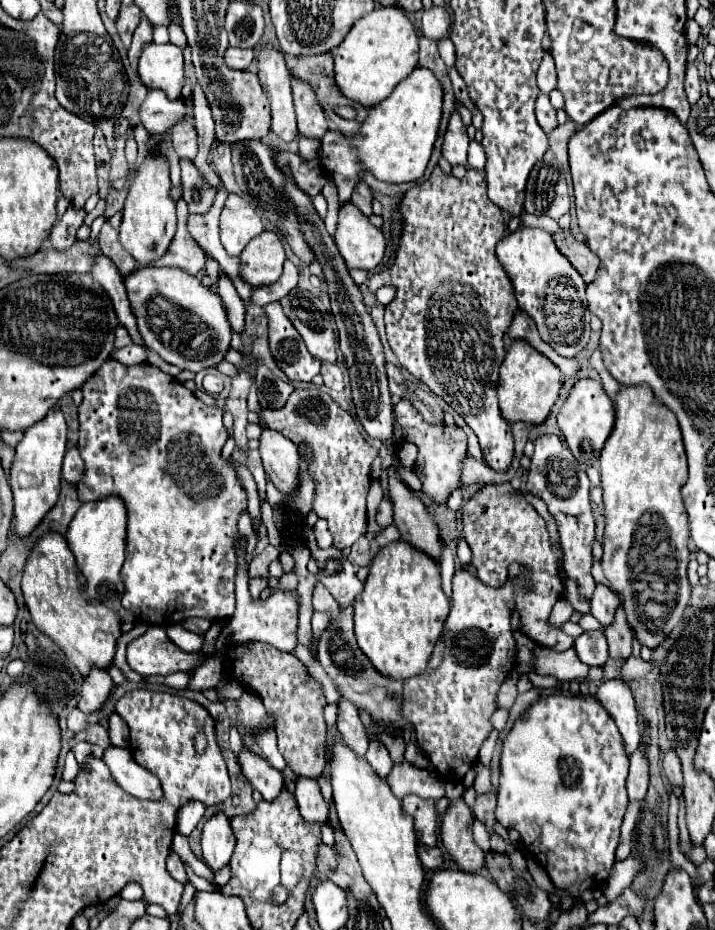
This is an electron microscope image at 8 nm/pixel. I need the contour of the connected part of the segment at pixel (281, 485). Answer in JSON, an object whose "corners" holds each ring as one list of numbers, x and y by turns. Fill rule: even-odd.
{"corners":[[264,428,260,434,260,456,264,470,268,472,274,486,284,494,292,492,292,484,296,484,296,464,298,464,298,448,292,440,282,436,272,428]]}

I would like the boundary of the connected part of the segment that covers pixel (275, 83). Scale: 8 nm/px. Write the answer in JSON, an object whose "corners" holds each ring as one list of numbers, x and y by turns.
{"corners":[[272,46,260,48,258,62,258,78,272,108,272,132,284,142,292,142,300,132,294,116,290,70,286,68,284,56]]}

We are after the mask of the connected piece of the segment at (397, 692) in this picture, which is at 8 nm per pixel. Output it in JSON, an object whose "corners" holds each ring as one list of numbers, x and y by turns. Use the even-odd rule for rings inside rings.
{"corners":[[342,608,340,616,344,616,344,620,340,620,340,624,330,624,318,644,318,662,322,664,326,674,332,678,332,682,336,684,344,700,350,700,358,710,364,710,376,722,392,724,394,728,400,728,402,732,408,724,406,718,402,716,404,680,394,680,376,672,376,668,372,668,370,660,364,656,364,652,356,644,352,608]]}

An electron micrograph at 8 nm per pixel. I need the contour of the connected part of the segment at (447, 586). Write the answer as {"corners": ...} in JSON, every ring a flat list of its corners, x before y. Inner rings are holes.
{"corners":[[443,544,442,551,439,560,442,576,442,588,446,596,450,599,452,596,452,578,456,571,455,562,454,556,447,545]]}

